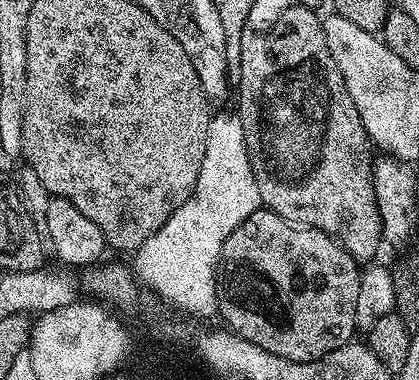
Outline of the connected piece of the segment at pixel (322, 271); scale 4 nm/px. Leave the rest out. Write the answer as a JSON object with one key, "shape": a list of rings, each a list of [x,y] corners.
{"shape":[[[262,208],[251,216],[247,216],[247,220],[243,220],[243,224],[239,224],[239,228],[235,228],[235,232],[231,232],[231,236],[227,236],[227,240],[223,244],[221,255],[217,261],[217,314],[225,321],[222,323],[233,333],[275,356],[283,356],[292,362],[314,362],[354,341],[353,334],[358,333],[355,304],[359,297],[361,272],[362,267],[359,263],[327,232],[317,230],[314,226],[302,226],[279,216],[273,210]]]}

